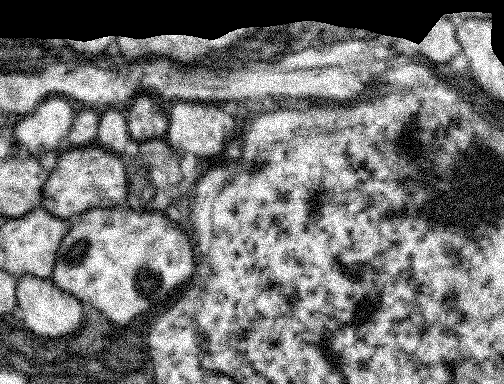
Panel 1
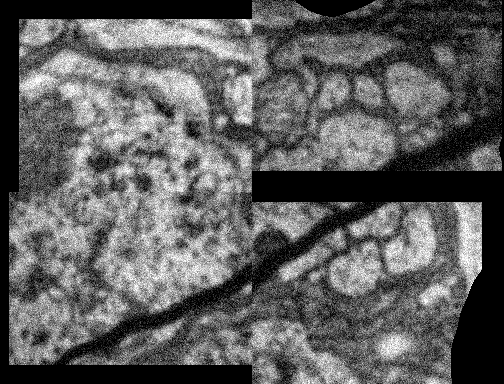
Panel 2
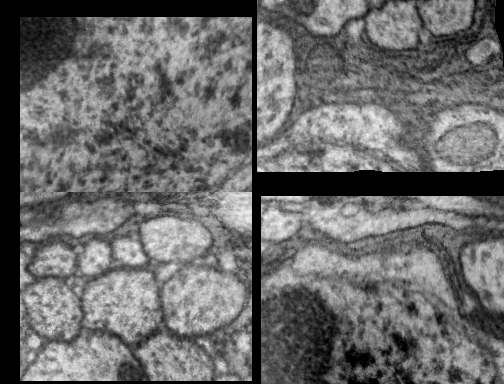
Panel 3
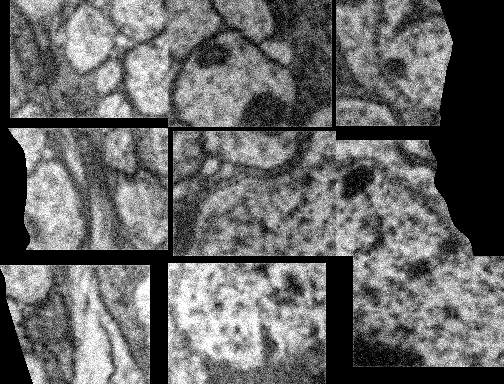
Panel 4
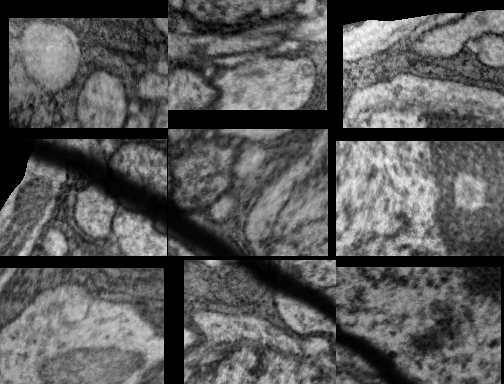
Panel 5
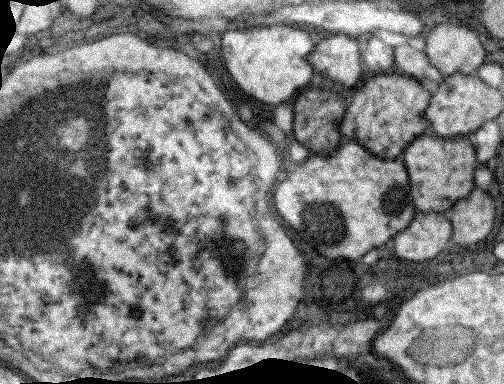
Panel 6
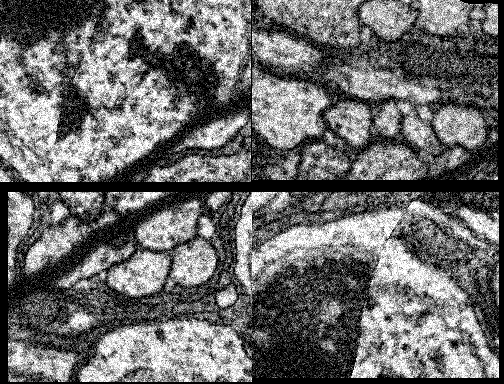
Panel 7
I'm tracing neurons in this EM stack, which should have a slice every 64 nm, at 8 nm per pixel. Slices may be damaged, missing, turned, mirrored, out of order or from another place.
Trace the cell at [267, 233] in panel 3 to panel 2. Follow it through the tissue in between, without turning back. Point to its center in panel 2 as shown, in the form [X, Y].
[44, 24]

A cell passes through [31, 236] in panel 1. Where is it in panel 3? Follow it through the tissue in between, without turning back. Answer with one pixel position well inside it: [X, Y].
[177, 369]

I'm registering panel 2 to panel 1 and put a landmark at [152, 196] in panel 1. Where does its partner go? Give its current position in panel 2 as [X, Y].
[280, 127]

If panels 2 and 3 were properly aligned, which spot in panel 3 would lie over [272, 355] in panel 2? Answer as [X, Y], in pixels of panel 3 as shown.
[336, 140]

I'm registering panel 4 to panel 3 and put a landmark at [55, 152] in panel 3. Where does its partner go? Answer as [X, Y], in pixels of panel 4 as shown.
[467, 309]

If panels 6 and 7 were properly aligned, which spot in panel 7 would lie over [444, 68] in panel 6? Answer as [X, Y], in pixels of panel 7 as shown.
[443, 138]

